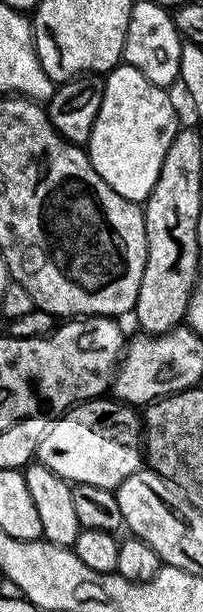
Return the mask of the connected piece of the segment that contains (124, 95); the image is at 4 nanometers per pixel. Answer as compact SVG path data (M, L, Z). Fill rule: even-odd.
M123 62L104 76L102 106L86 151L106 186L122 194L122 198L143 202L154 190L154 182L158 182L162 158L166 158L166 150L170 150L170 142L178 131L176 108L168 95L134 66Z

